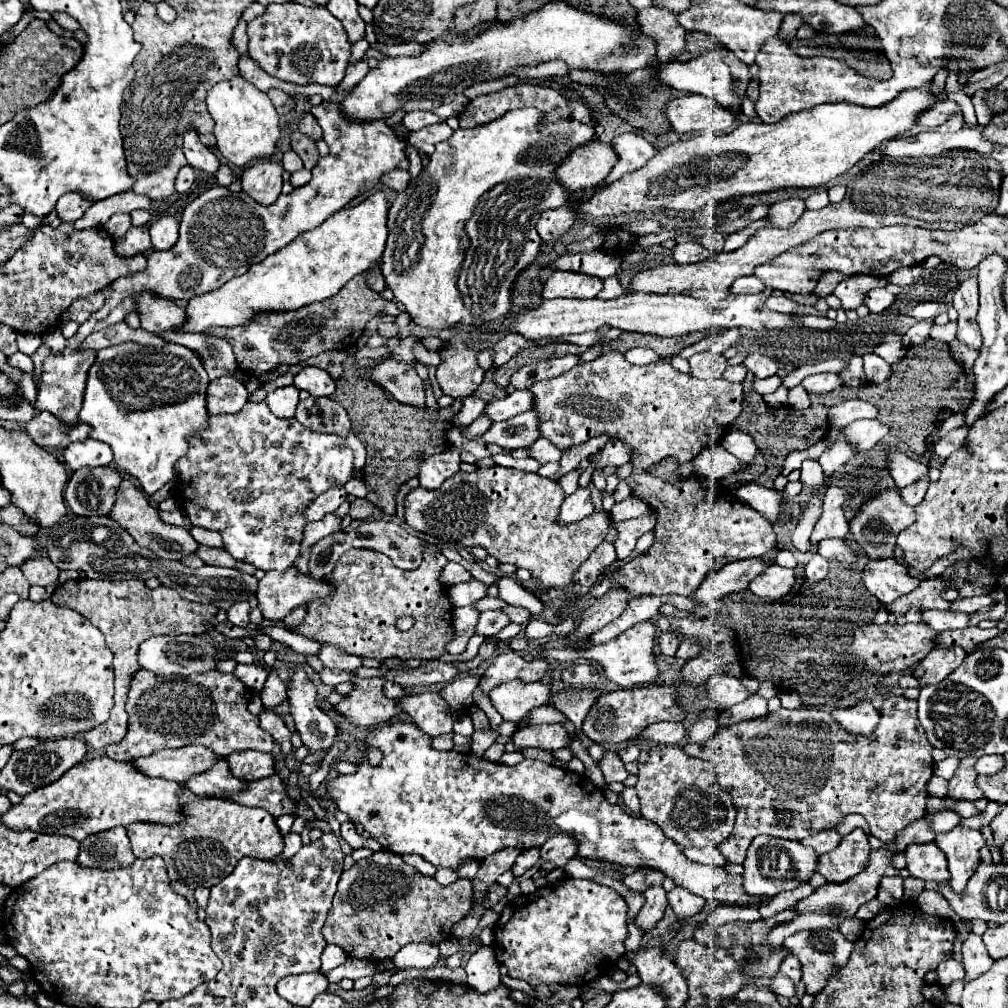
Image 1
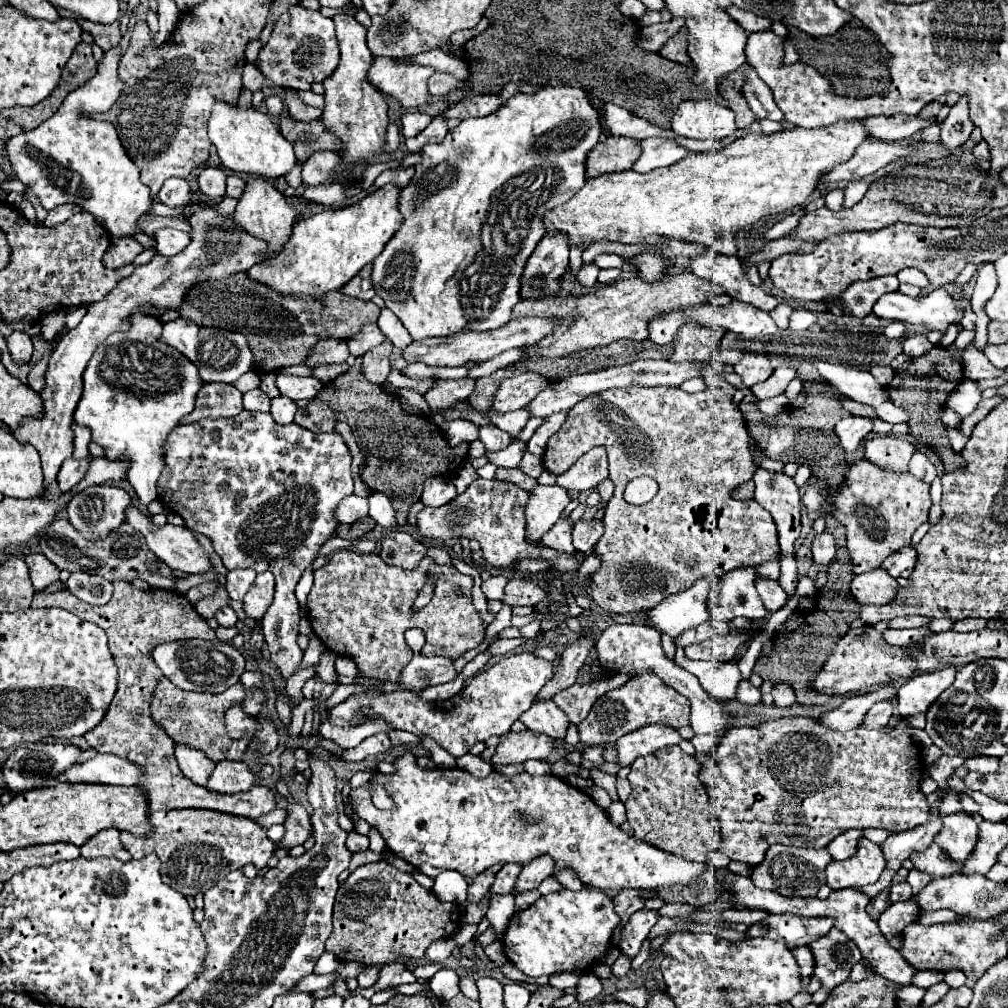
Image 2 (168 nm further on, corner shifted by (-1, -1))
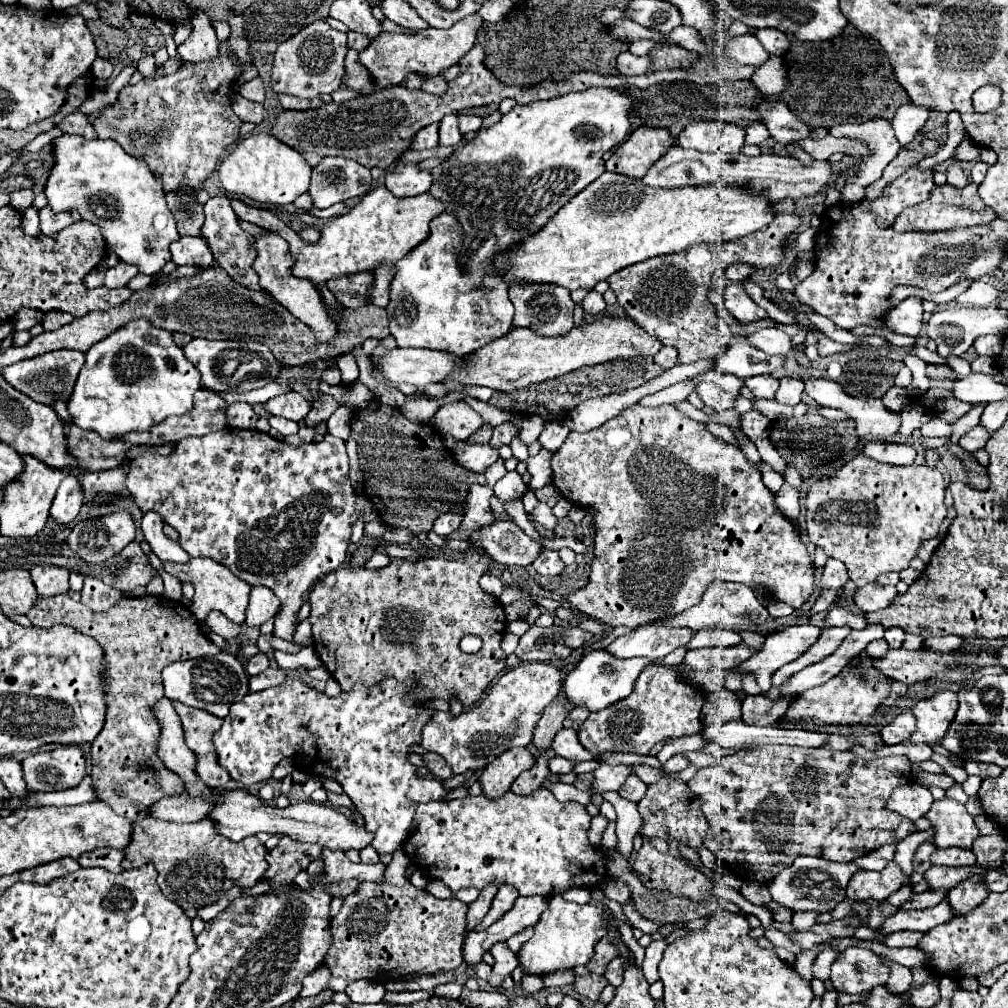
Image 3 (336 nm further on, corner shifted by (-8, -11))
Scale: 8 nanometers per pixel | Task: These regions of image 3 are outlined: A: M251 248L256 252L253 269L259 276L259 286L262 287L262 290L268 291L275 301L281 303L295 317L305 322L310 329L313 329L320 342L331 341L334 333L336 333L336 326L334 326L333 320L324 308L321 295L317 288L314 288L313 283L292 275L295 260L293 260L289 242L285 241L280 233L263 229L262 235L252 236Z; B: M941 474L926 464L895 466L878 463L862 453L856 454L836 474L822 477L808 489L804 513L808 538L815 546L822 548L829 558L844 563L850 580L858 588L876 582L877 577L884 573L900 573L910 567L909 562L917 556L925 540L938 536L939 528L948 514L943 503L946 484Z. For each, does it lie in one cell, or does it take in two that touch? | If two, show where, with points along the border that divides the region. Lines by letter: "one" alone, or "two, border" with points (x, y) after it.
A: one
B: one

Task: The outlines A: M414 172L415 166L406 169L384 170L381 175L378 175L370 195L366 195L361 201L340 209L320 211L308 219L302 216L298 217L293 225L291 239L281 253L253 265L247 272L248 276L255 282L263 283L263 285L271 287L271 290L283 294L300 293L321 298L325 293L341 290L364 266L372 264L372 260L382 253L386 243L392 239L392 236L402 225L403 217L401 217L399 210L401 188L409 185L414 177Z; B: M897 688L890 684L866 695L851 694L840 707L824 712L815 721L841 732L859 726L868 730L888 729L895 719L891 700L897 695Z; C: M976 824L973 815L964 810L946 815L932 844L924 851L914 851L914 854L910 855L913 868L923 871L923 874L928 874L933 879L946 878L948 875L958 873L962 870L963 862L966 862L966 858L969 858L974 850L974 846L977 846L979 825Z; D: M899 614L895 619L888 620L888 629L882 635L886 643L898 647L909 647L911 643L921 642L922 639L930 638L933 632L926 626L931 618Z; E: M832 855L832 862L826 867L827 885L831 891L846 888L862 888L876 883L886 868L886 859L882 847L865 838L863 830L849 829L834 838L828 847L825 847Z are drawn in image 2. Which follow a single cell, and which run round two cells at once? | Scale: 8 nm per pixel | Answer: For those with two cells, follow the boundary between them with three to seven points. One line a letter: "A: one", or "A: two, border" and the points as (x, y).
A: two, border (400, 188), (393, 183), (387, 183), (373, 189)
B: two, border (890, 701), (880, 700), (876, 702), (863, 716), (861, 725)
C: two, border (933, 841), (949, 857), (962, 862)
D: two, border (925, 626), (906, 627), (888, 628)
E: two, border (864, 837), (858, 843), (852, 856), (833, 860)

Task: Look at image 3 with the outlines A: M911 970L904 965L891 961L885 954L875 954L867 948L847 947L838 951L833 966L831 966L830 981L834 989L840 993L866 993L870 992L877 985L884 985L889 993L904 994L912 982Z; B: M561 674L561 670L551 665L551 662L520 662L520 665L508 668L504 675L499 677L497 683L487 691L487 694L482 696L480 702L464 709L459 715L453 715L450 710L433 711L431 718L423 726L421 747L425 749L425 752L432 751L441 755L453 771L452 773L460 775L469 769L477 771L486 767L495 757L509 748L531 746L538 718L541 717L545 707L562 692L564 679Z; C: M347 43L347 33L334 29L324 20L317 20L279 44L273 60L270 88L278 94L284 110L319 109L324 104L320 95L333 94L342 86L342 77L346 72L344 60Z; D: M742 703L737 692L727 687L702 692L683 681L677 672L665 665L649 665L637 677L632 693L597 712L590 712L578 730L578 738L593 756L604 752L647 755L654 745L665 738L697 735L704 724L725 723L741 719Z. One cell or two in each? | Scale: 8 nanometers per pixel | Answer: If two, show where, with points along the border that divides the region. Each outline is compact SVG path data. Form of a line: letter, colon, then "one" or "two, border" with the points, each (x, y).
A: two, border (878, 955), (888, 969), (888, 976), (884, 984)
B: one
C: two, border (278, 94), (289, 94), (298, 96), (301, 99), (319, 98)
D: two, border (703, 693), (700, 718), (704, 723)

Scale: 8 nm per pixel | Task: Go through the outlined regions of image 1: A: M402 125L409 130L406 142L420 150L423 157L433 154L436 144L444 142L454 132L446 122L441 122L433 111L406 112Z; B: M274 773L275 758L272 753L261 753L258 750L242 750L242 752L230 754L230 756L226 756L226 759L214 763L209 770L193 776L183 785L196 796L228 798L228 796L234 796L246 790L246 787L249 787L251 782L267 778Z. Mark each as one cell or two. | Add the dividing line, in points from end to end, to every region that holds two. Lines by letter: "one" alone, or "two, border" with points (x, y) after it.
A: two, border (440, 121), (424, 127), (409, 131)
B: two, border (226, 759), (229, 770), (236, 777), (250, 782)

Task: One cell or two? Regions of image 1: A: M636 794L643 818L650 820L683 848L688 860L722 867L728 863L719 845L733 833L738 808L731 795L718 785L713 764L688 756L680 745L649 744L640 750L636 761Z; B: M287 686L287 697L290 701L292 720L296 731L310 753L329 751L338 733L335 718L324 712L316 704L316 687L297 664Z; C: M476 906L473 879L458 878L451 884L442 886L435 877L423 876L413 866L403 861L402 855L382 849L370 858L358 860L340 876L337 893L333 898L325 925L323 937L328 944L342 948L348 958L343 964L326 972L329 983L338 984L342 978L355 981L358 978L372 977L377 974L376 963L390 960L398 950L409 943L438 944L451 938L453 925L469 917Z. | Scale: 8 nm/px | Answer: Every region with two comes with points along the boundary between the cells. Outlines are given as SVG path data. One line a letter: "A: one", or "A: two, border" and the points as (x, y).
A: two, border (718, 847), (710, 844), (702, 847), (685, 846), (683, 848)
B: one
C: two, border (348, 957), (370, 959), (375, 963)

